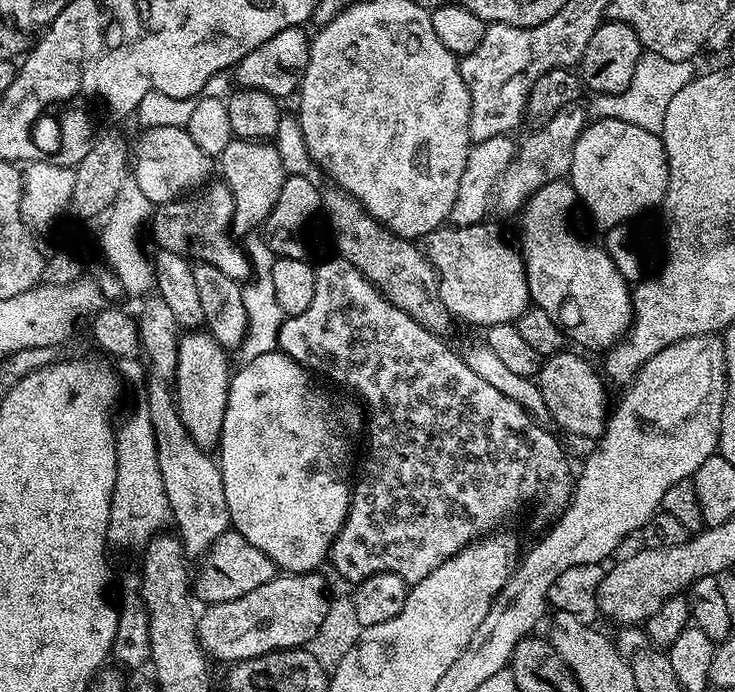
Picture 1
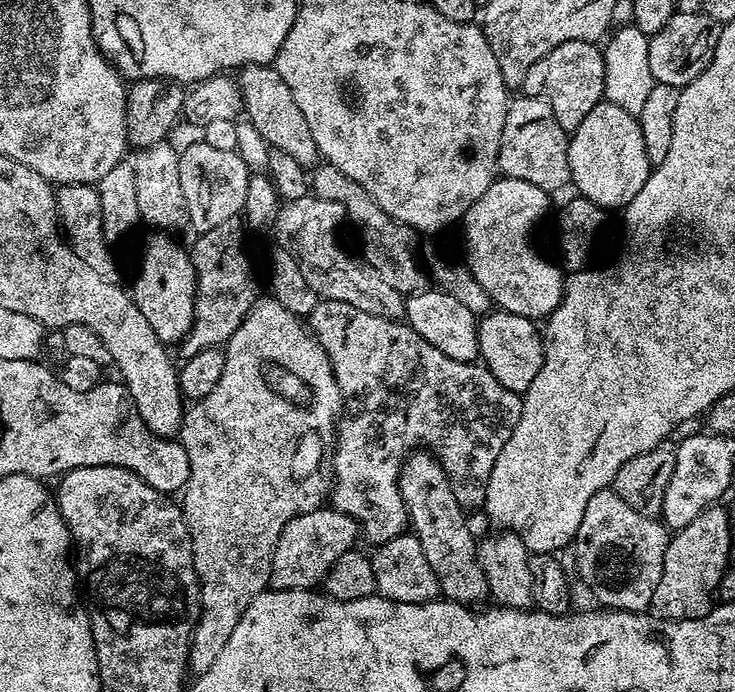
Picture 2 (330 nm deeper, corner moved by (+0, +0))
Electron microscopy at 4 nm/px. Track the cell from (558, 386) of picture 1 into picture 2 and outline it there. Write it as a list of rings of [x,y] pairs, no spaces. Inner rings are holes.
[[[493,310],[479,321],[480,354],[479,359],[484,367],[489,368],[506,386],[506,390],[519,392],[528,391],[530,382],[538,378],[538,370],[542,370],[544,361],[544,341],[542,332],[533,321],[518,314],[510,314],[503,310]]]

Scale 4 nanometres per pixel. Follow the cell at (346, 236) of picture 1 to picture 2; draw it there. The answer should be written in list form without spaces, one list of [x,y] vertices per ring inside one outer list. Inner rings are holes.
[[[245,64],[238,72],[240,93],[244,95],[244,112],[252,123],[252,128],[265,140],[268,148],[277,148],[290,154],[297,160],[298,166],[309,170],[321,163],[318,142],[314,142],[314,134],[310,134],[310,125],[306,122],[302,110],[298,110],[298,102],[294,102],[294,94],[290,94],[290,86],[282,82],[282,74],[272,64]]]

